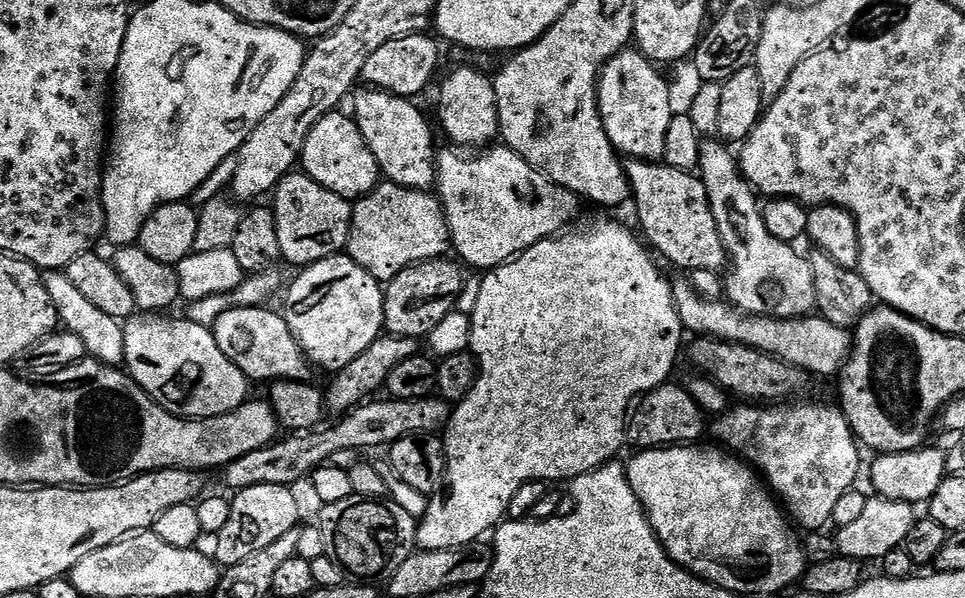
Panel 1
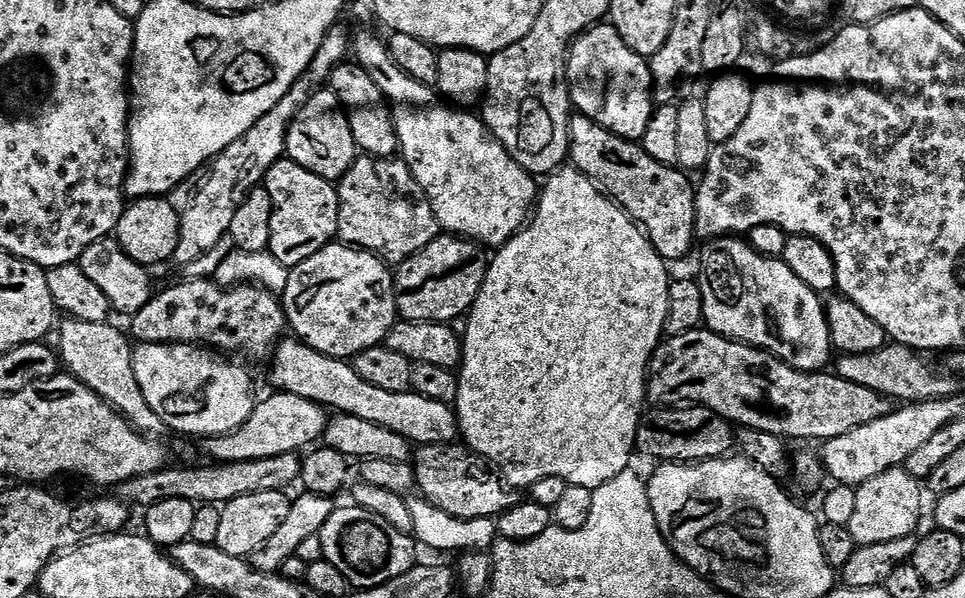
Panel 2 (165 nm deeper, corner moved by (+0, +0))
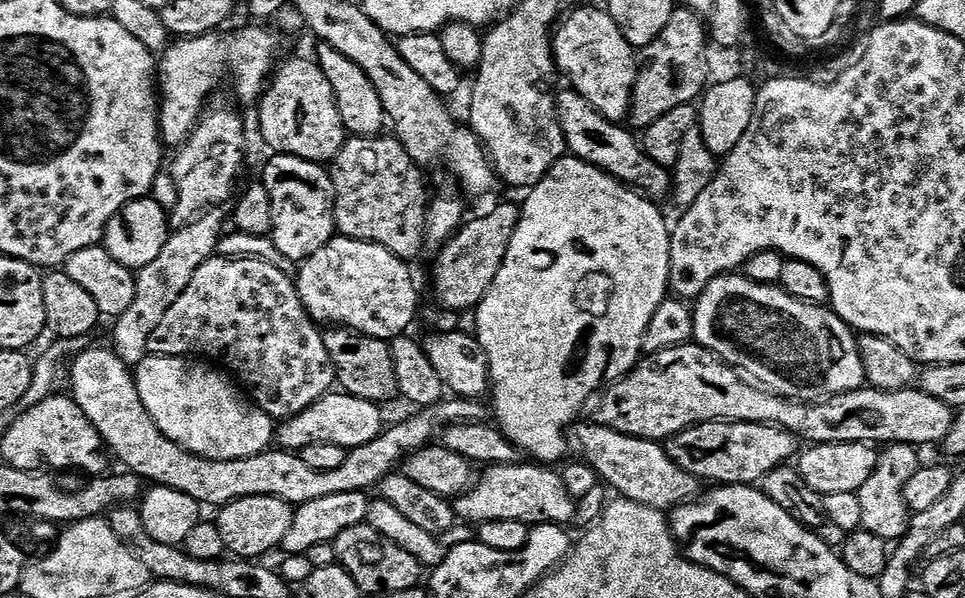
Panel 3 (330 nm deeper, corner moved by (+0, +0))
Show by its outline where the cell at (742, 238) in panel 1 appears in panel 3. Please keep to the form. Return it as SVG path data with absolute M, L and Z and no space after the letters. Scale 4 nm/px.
M743 274L716 276L694 304L694 340L706 352L736 369L751 383L783 400L819 402L865 387L857 333L831 307L819 308L790 298L775 284L759 284Z

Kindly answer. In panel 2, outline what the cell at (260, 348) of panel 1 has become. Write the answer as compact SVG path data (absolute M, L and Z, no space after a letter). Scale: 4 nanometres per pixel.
M299 338L288 339L281 339L270 360L273 389L298 394L298 398L312 400L336 414L363 418L375 425L386 426L416 446L450 444L459 437L459 424L451 405L422 398L422 394L414 391L390 394L390 390L378 390L378 386L370 386L366 378L357 374L348 360L335 360L333 356L314 350Z

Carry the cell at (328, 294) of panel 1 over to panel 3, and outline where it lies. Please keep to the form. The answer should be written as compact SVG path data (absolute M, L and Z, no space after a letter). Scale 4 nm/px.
M339 234L332 237L330 242L326 242L326 246L322 246L322 250L318 250L318 254L314 254L310 259L303 261L299 265L298 275L295 277L296 289L302 298L302 306L308 311L309 316L320 326L339 326L341 328L350 328L354 332L361 332L367 336L373 336L379 340L391 341L396 336L403 336L409 331L408 328L416 320L416 284L412 281L412 272L405 261L399 260L394 254L390 254L390 250L386 250L377 244L371 244L365 240L352 240L348 236Z

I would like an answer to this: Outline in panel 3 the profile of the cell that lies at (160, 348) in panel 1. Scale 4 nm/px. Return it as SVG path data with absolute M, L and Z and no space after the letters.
M151 354L145 355L144 361L135 365L134 375L138 394L150 414L150 418L154 418L158 430L162 430L162 434L166 434L166 438L170 438L175 444L181 444L187 452L211 460L250 458L259 452L269 451L274 444L272 417L267 416L260 407L253 404L251 399L223 371L215 372L212 368L215 367L196 358Z

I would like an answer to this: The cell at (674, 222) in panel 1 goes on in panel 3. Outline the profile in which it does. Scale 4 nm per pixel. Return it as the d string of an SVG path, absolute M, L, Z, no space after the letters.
M557 91L554 96L556 121L562 126L567 151L587 164L593 164L595 168L609 172L615 180L622 181L629 188L635 188L657 202L663 201L663 196L667 197L672 190L669 169L658 166L658 162L651 160L638 143L637 137L635 140L631 136L633 133L623 123L608 120L602 114L598 114L598 110L594 110L594 106L590 106L590 102L586 102L586 98L582 98L580 92L567 91Z

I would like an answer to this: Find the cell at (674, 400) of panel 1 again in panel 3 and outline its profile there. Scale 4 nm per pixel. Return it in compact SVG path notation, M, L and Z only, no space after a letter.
M712 420L709 424L696 424L663 441L666 454L686 474L701 482L713 480L716 486L726 484L759 485L770 470L785 467L797 455L798 437L784 428L772 424L747 424L741 420Z

